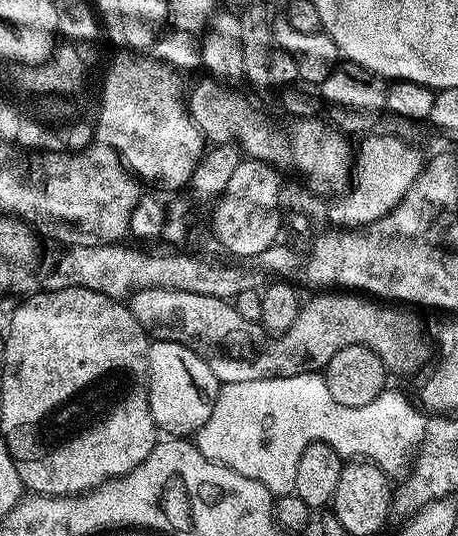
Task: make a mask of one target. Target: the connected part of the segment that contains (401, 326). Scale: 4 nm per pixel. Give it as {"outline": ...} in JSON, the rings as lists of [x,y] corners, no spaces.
{"outline":[[[149,287],[131,294],[129,308],[133,319],[152,338],[172,341],[189,347],[213,371],[213,375],[223,385],[233,383],[253,383],[253,379],[277,379],[302,373],[318,373],[326,370],[329,359],[350,345],[369,347],[383,360],[388,370],[403,369],[415,357],[415,329],[387,303],[380,303],[367,295],[356,295],[351,291],[323,291],[311,302],[300,308],[293,325],[283,333],[269,335],[262,324],[255,324],[240,317],[230,300],[209,295],[193,295],[189,291],[165,291]]]}

